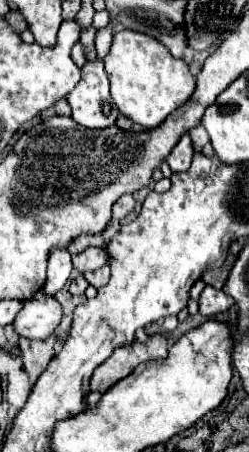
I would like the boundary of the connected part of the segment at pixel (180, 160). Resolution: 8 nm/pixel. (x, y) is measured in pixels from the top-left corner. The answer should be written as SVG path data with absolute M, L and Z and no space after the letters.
M182 135L182 139L176 143L176 147L170 151L166 163L170 165L170 169L176 173L176 171L188 171L190 167L190 161L192 161L192 155L194 155L194 149L192 149L192 141L186 135Z

